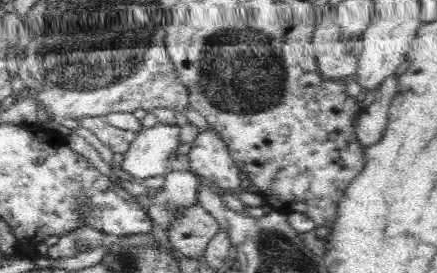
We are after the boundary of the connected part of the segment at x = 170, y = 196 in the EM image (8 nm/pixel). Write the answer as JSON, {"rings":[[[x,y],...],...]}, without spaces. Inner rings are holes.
{"rings":[[[169,169],[163,177],[164,183],[159,189],[155,189],[155,193],[151,193],[149,198],[152,203],[145,211],[153,225],[157,224],[166,231],[168,237],[170,225],[175,221],[175,217],[179,217],[179,213],[183,213],[183,209],[190,208],[191,205],[201,206],[198,200],[198,189],[203,180],[191,171],[173,171],[172,169]]]}

